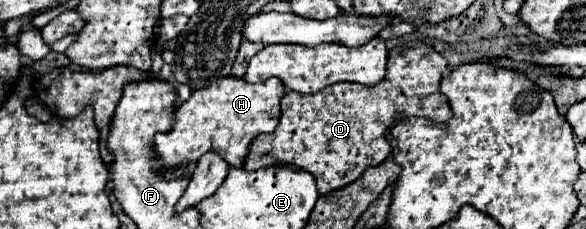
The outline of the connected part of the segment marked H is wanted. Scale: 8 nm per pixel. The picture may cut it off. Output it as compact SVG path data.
M235 76L217 78L207 88L193 92L175 108L171 132L155 136L155 154L161 158L157 170L173 170L183 160L197 162L209 150L219 152L229 166L243 166L253 136L273 132L279 124L279 100L283 94L285 86L279 78L249 84Z

